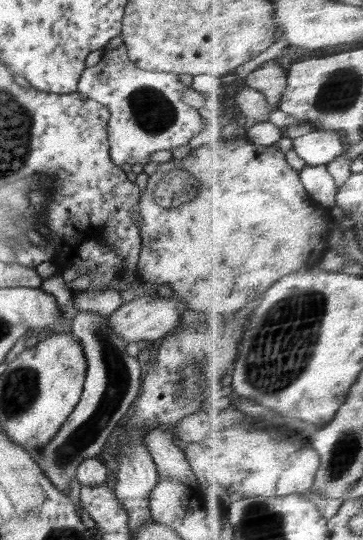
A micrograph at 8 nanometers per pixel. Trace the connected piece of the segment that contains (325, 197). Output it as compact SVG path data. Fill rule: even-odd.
M308 165L301 170L301 178L315 202L329 209L338 206L336 195L339 188L334 176L328 170L328 165Z

